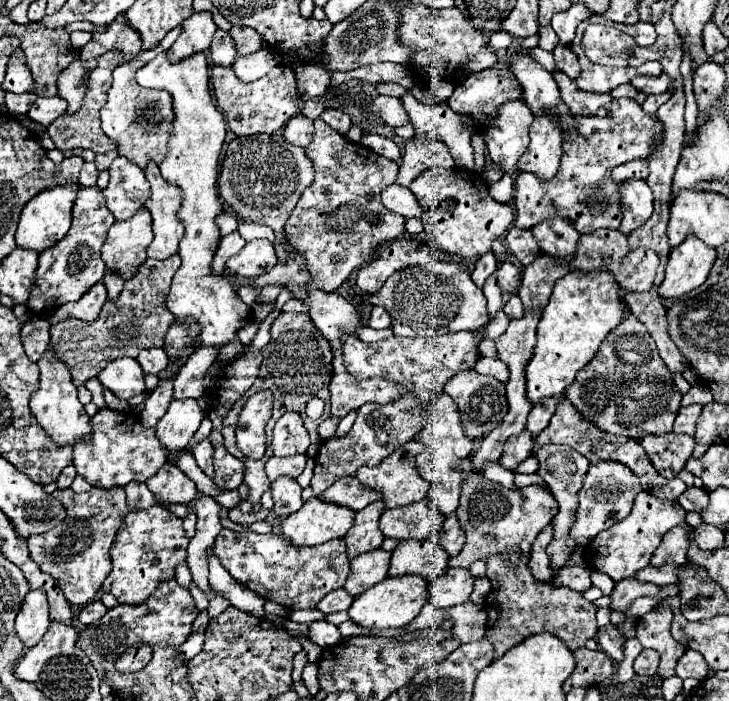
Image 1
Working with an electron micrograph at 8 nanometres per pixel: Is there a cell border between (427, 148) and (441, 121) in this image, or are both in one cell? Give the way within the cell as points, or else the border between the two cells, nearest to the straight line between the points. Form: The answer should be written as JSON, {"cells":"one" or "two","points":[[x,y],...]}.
{"cells":"two","points":[[415,138],[441,139],[448,146],[451,156],[455,159],[455,168]]}

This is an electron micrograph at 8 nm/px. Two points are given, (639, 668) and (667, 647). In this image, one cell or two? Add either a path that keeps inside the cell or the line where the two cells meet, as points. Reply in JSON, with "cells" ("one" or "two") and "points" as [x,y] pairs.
{"cells":"two","points":[[644,648],[654,649],[654,651],[657,651],[658,655],[660,655],[660,665],[658,665],[657,677]]}

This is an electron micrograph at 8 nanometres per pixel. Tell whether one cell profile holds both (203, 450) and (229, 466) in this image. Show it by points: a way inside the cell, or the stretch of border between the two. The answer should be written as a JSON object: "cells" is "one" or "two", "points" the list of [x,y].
{"cells":"two","points":[[209,438],[211,439],[211,442],[214,444],[215,447],[213,456],[214,474],[212,478]]}

